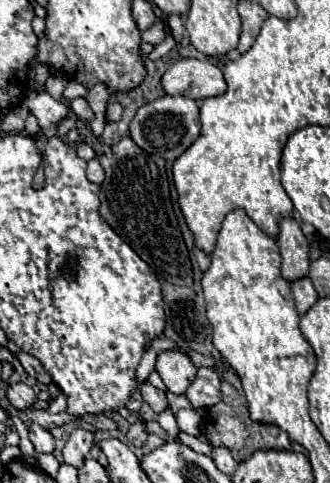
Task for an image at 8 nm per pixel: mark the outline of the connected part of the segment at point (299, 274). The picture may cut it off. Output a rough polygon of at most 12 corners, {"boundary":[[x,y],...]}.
{"boundary":[[294,218],[276,236],[282,276],[308,276],[308,242]]}

